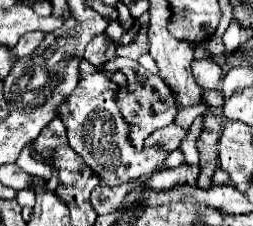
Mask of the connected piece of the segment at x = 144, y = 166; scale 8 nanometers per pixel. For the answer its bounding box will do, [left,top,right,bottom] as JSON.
[57,72,167,186]

